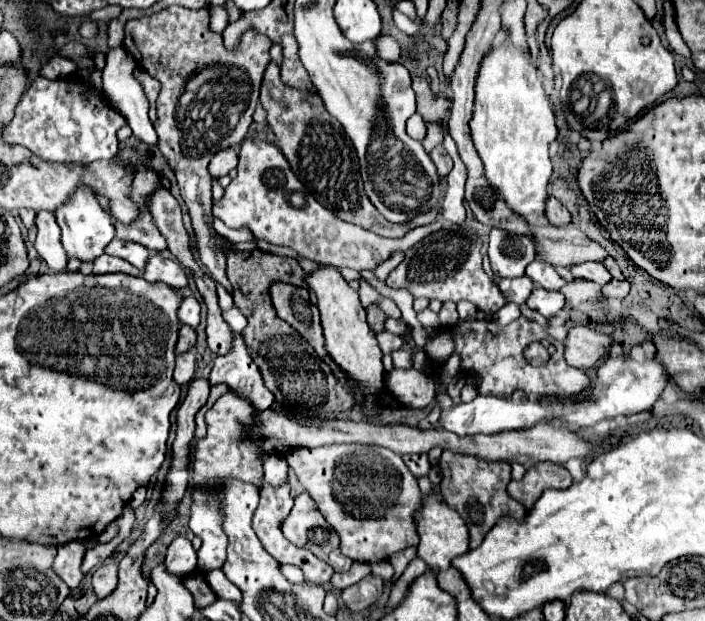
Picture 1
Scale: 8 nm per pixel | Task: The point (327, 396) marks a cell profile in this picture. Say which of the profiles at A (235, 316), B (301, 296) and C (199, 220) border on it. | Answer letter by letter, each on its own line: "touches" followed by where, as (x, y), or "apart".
A: touches (244, 317)
B: touches (295, 328)
C: touches (225, 270)

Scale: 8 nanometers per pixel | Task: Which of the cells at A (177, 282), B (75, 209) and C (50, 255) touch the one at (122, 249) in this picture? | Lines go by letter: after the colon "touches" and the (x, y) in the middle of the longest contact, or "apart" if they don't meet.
A: touches (146, 262)
B: touches (107, 244)
C: apart

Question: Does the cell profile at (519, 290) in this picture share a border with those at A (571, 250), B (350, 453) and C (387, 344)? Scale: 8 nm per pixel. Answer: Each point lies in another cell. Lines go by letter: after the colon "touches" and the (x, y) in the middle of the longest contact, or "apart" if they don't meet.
A: apart
B: apart
C: apart

